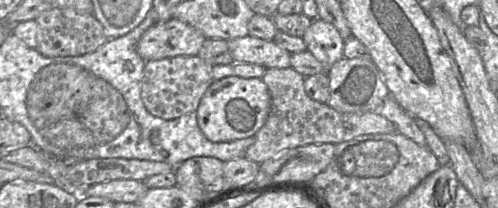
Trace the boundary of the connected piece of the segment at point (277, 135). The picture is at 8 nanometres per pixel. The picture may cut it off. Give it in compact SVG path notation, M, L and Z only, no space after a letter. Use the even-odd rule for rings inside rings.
M291 67L266 69L261 79L270 94L269 114L243 158L261 164L278 153L299 146L339 144L362 135L397 133L395 125L378 113L343 113L311 99L305 92L304 78Z

